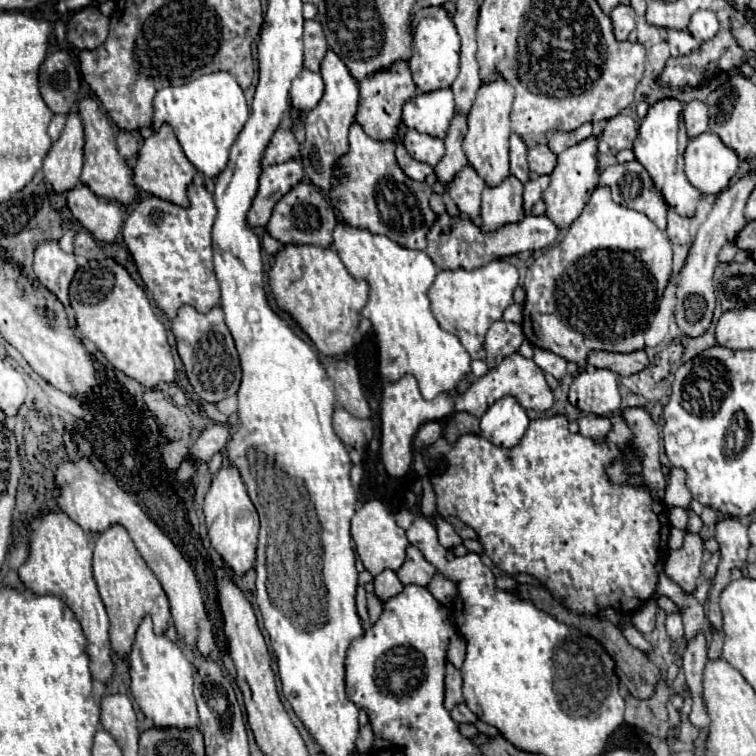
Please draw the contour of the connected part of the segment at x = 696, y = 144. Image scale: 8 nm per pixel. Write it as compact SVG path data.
M711 131L691 139L685 149L685 175L703 195L719 195L737 173L737 167L737 155Z

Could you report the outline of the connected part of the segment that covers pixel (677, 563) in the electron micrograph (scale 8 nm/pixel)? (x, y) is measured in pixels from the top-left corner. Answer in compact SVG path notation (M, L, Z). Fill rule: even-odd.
M687 533L683 547L671 551L665 563L665 575L673 583L677 583L687 595L693 595L697 589L697 579L701 575L701 555L703 539L699 535Z

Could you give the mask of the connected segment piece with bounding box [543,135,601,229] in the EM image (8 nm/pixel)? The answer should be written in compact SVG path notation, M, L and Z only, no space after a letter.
M589 137L581 143L577 143L577 147L569 147L569 151L565 151L565 155L559 155L557 159L557 167L551 173L551 183L545 189L543 201L547 205L547 215L549 219L553 219L553 223L557 223L557 227L569 227L583 211L589 195L595 191L597 183L599 183L599 161L597 161L597 139L599 137Z

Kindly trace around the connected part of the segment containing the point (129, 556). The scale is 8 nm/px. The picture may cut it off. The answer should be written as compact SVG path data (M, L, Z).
M111 525L109 529L97 535L95 553L93 553L93 575L95 575L95 583L99 587L101 599L105 603L107 615L109 615L109 637L111 637L113 651L117 651L119 655L129 653L137 625L141 623L145 615L153 617L153 629L157 633L163 633L167 629L171 621L167 595L159 579L147 567L145 559L139 555L137 547L133 545L123 525Z

